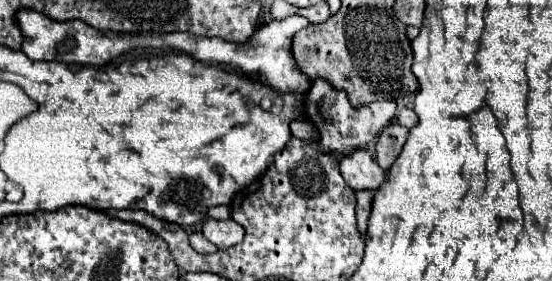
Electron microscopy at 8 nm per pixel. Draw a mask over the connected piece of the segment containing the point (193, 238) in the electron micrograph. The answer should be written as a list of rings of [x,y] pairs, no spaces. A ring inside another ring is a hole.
[[[193,231],[189,235],[189,241],[191,241],[191,247],[199,253],[215,253],[217,251],[217,247],[213,243],[209,243],[201,231]]]

